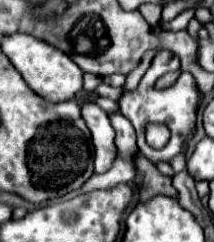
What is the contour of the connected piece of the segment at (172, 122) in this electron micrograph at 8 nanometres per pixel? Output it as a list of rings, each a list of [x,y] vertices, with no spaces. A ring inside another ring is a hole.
[[[159,51],[151,63],[151,67],[147,69],[147,73],[143,75],[143,79],[139,81],[137,89],[123,95],[119,99],[119,107],[121,107],[121,113],[131,121],[131,125],[135,127],[137,131],[137,145],[139,145],[139,151],[151,159],[151,161],[169,161],[171,157],[175,157],[179,151],[181,151],[181,143],[185,139],[187,133],[195,131],[195,115],[197,115],[197,83],[193,79],[191,73],[185,73],[181,71],[181,65],[179,65],[179,57],[173,55],[171,51]],[[169,71],[179,71],[179,79],[175,81],[173,87],[169,89],[157,89],[155,87],[155,81],[169,73]],[[151,121],[157,121],[157,123],[165,123],[171,131],[171,139],[169,143],[163,147],[163,149],[151,149],[145,141],[145,127],[147,123]]]

